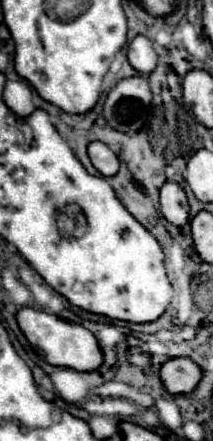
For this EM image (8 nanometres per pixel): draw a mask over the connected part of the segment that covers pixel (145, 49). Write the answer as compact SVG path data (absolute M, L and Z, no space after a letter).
M136 36L128 46L128 60L140 74L150 74L156 68L158 54L146 36Z

